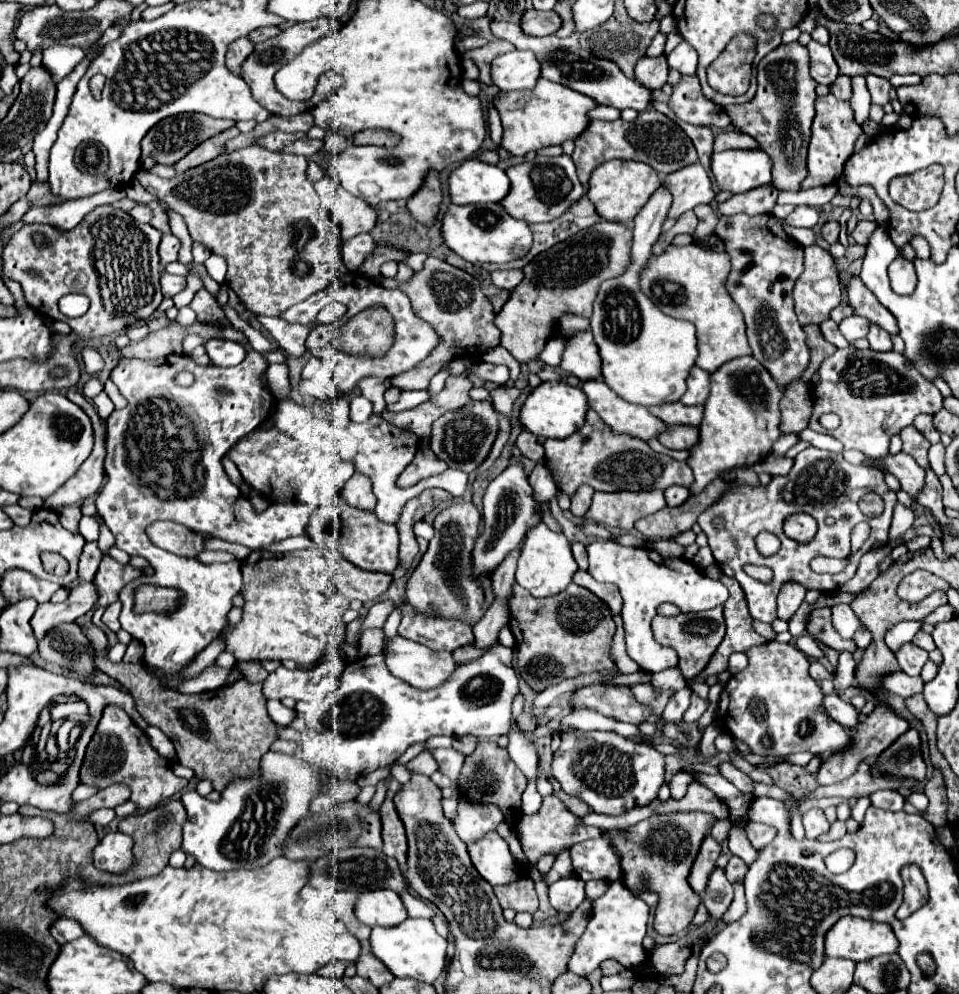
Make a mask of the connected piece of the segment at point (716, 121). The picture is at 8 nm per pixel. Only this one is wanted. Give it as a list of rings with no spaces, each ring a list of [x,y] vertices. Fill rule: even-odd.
[[[681,74],[681,80],[673,86],[669,106],[677,118],[695,126],[725,130],[731,125],[731,119],[721,106],[703,98],[697,76]]]

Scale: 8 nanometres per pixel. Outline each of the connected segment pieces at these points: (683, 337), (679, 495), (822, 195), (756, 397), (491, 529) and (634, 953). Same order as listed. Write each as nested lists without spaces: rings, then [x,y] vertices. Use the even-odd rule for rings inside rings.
[[[661,186],[635,216],[631,262],[623,274],[601,284],[591,316],[591,332],[603,358],[603,378],[607,386],[627,402],[641,406],[677,402],[687,390],[687,376],[699,356],[693,324],[665,316],[639,286],[639,274],[651,258],[651,246],[661,234],[671,202],[671,192]]]
[[[671,486],[665,490],[665,498],[669,506],[681,506],[689,498],[689,490],[683,486]]]
[[[837,184],[819,186],[811,190],[799,190],[799,192],[781,191],[777,196],[777,204],[807,205],[817,208],[817,206],[829,204],[835,194],[837,194]]]
[[[737,358],[723,364],[711,374],[711,394],[705,402],[703,424],[699,426],[701,440],[697,448],[689,450],[689,466],[695,474],[695,482],[689,488],[691,494],[701,492],[705,484],[719,478],[721,470],[733,470],[741,466],[753,466],[771,452],[773,442],[779,438],[779,400],[783,392],[773,384],[769,372],[753,358]]]
[[[519,462],[511,464],[489,484],[483,506],[485,506],[483,508],[485,528],[473,550],[473,566],[477,574],[491,572],[493,568],[497,568],[497,564],[501,564],[501,560],[523,540],[525,532],[541,522],[539,514],[535,512],[535,502],[531,496],[531,486],[527,482],[527,472]]]
[[[609,884],[609,890],[601,898],[597,898],[597,902],[593,902],[591,920],[587,924],[585,934],[575,944],[575,952],[569,960],[568,970],[587,977],[587,974],[599,968],[599,962],[607,958],[615,958],[623,966],[641,966],[647,958],[641,944],[647,928],[647,912],[649,906],[641,898],[633,896],[623,884]]]

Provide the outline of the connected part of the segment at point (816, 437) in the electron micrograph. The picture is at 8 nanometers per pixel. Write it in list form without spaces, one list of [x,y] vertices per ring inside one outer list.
[[[805,428],[805,430],[799,434],[799,438],[811,442],[815,448],[837,453],[843,451],[843,445],[838,440],[835,440],[832,436],[827,436],[827,434],[813,432],[811,428]]]

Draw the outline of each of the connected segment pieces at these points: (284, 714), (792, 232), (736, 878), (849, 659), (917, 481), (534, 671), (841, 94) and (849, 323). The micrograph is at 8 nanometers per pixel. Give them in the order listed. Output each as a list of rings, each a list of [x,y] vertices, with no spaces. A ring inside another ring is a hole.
[[[267,700],[266,707],[272,721],[276,724],[281,724],[281,726],[291,724],[291,722],[293,722],[293,718],[297,716],[297,712],[295,712],[295,710],[285,707],[278,700]]]
[[[779,220],[779,222],[788,236],[801,246],[806,247],[815,244],[816,238],[812,229],[792,227],[785,220]]]
[[[739,857],[731,858],[725,868],[725,875],[731,884],[745,880],[748,867]]]
[[[843,650],[839,652],[839,664],[833,674],[833,686],[835,686],[835,692],[841,694],[853,684],[855,684],[855,660],[849,650]]]
[[[899,452],[897,456],[889,454],[883,460],[869,460],[869,466],[881,466],[885,474],[893,474],[901,482],[901,488],[913,498],[923,488],[925,470],[905,452]]]
[[[515,584],[509,608],[509,626],[517,640],[517,666],[523,680],[535,692],[559,684],[565,678],[603,668],[615,668],[609,656],[615,622],[607,604],[587,588],[569,584],[569,588],[565,588],[557,596],[535,598],[525,588]]]
[[[841,74],[841,76],[831,84],[831,94],[837,96],[839,100],[851,100],[851,78]]]
[[[849,316],[849,318],[845,318],[839,324],[839,330],[841,330],[841,334],[849,342],[853,342],[857,338],[865,338],[867,336],[867,332],[869,332],[869,320],[863,318],[863,316]]]

